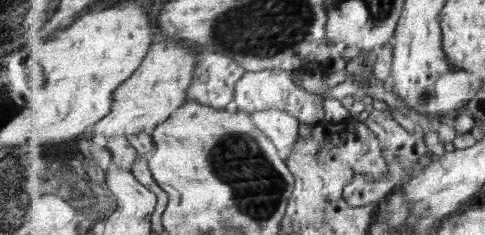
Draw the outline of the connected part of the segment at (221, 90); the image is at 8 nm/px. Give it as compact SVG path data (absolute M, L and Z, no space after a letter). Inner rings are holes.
M219 53L202 55L188 90L188 101L223 109L233 100L235 82L247 72L234 58Z

